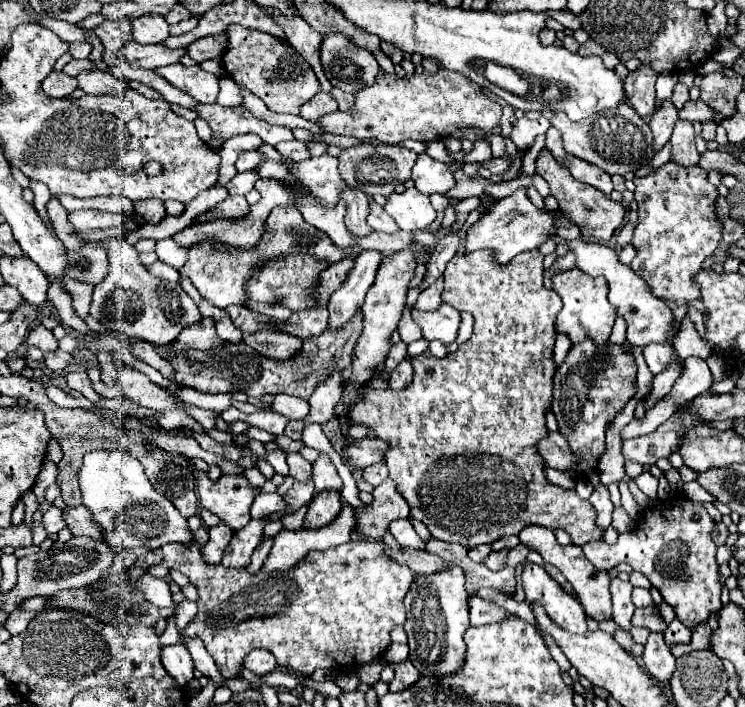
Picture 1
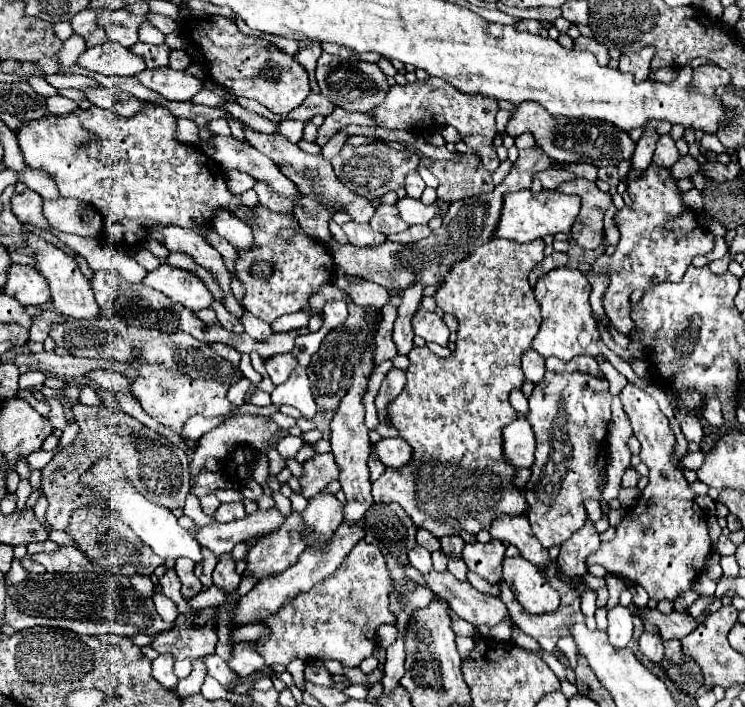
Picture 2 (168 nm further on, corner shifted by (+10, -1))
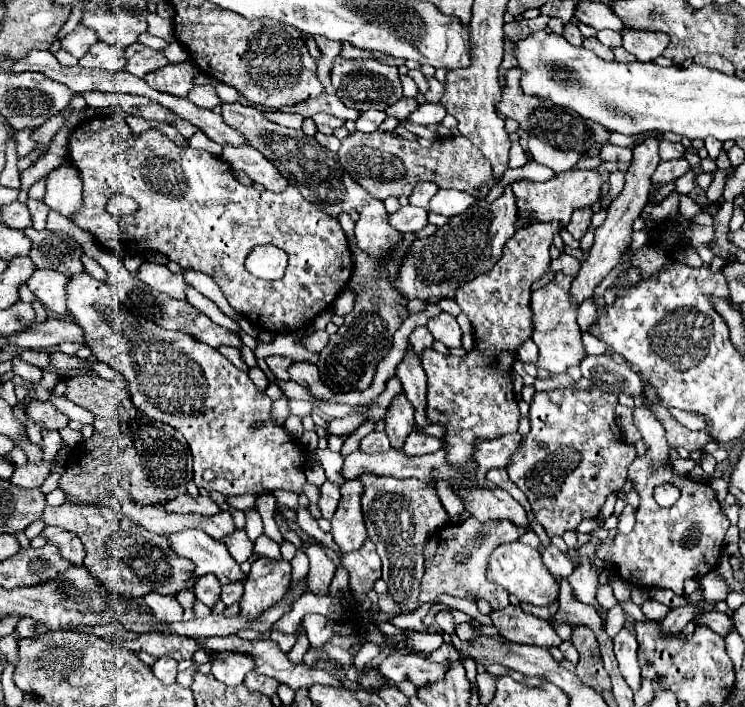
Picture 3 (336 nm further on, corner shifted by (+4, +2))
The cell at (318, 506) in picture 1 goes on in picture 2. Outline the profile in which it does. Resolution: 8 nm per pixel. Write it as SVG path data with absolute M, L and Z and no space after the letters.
M290 512L286 522L278 532L270 532L264 540L256 542L248 554L248 568L242 576L254 576L262 580L276 572L282 572L298 562L298 556L304 552L302 542L302 518L296 512Z

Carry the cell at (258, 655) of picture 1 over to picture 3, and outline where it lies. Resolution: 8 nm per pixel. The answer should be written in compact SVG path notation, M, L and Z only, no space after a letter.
M222 651L216 655L212 661L212 675L224 683L224 685L240 685L246 677L256 667L252 655L240 655L236 651Z

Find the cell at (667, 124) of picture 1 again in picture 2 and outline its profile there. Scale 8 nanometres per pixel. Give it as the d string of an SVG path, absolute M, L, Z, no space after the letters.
M646 130L642 134L642 138L638 140L634 156L632 156L632 172L636 176L642 176L648 170L648 166L652 164L656 142L658 142L658 134L654 130Z

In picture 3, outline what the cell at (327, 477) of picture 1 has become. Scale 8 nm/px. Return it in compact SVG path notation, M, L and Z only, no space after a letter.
M310 543L306 547L306 555L310 559L310 571L308 571L308 589L326 593L330 587L330 581L336 573L334 561L328 557L326 549L320 543Z

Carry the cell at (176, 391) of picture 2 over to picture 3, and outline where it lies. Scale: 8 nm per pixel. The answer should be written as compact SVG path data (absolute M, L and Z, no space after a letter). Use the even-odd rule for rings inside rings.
M86 271L68 277L66 297L70 315L80 327L84 327L94 359L110 365L128 381L128 393L134 407L150 419L172 425L184 435L194 457L194 483L198 487L220 491L222 495L262 495L272 493L274 489L302 493L306 477L300 467L306 461L306 453L298 443L292 443L292 437L282 427L272 425L272 401L268 395L256 389L246 371L234 367L226 357L218 353L218 349L212 349L182 331L166 331L136 315L132 315L132 319L120 319L118 303L110 297L108 283L96 281ZM258 421L262 421L266 427L256 427Z

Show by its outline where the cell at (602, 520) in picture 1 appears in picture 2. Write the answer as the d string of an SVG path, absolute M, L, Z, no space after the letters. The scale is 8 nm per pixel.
M588 520L582 530L574 532L572 538L568 538L560 546L558 566L566 578L572 582L578 582L580 576L586 574L586 558L600 546L600 538L594 530L594 524Z

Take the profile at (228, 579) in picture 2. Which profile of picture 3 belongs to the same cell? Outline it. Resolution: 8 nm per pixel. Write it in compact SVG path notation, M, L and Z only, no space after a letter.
M224 583L222 585L222 601L226 605L232 605L232 603L240 601L242 593L244 593L244 585L242 583Z

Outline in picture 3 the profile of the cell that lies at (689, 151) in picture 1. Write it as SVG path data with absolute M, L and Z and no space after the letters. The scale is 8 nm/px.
M660 141L660 159L662 161L670 161L670 159L678 159L684 157L686 149L682 143L672 143L672 141Z

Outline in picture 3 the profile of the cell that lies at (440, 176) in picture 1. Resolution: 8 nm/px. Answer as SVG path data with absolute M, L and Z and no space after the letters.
M420 181L420 183L414 187L412 195L410 195L410 205L416 205L416 207L424 207L424 209L428 209L428 201L436 195L436 191L438 191L436 183Z

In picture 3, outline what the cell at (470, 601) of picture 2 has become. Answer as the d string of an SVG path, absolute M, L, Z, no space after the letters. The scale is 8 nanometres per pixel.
M508 605L500 611L494 611L490 613L490 619L498 633L514 643L528 643L538 647L558 647L562 643L548 621L522 611L520 605Z

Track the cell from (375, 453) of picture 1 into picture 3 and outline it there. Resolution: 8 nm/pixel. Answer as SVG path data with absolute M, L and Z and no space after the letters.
M410 433L402 453L404 455L424 455L424 453L436 453L438 449L442 449L442 441L436 437L428 437L428 435L418 435L418 433Z

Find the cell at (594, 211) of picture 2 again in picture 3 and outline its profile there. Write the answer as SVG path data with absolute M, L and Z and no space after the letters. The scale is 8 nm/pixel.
M585 207L576 210L568 223L568 231L574 235L574 239L582 239L584 233L590 229L590 219L592 219L593 211L591 207Z

